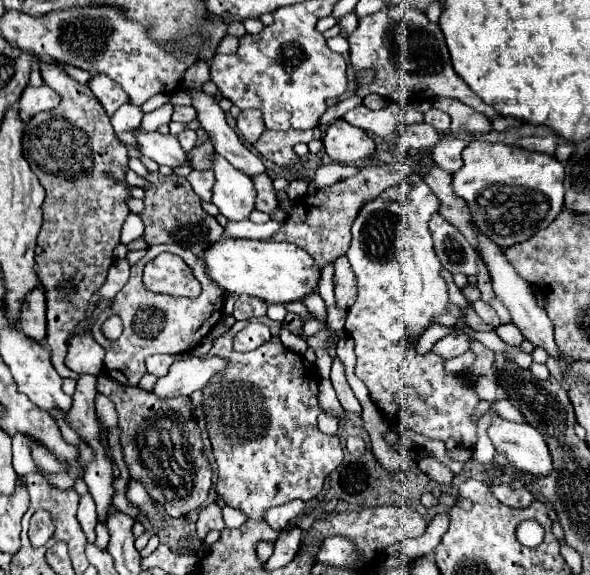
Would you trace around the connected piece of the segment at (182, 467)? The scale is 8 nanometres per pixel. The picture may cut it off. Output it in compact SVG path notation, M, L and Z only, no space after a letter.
M101 374L97 378L97 390L109 396L119 412L119 426L121 426L121 444L123 444L123 454L125 454L125 464L129 468L129 474L141 484L145 484L147 492L161 504L167 516L171 518L181 518L193 510L197 510L209 494L211 488L211 478L213 478L213 468L203 452L203 442L201 442L201 430L197 424L195 416L195 406L189 396L177 396L177 398L159 398L157 394L123 386L111 380L109 376Z

